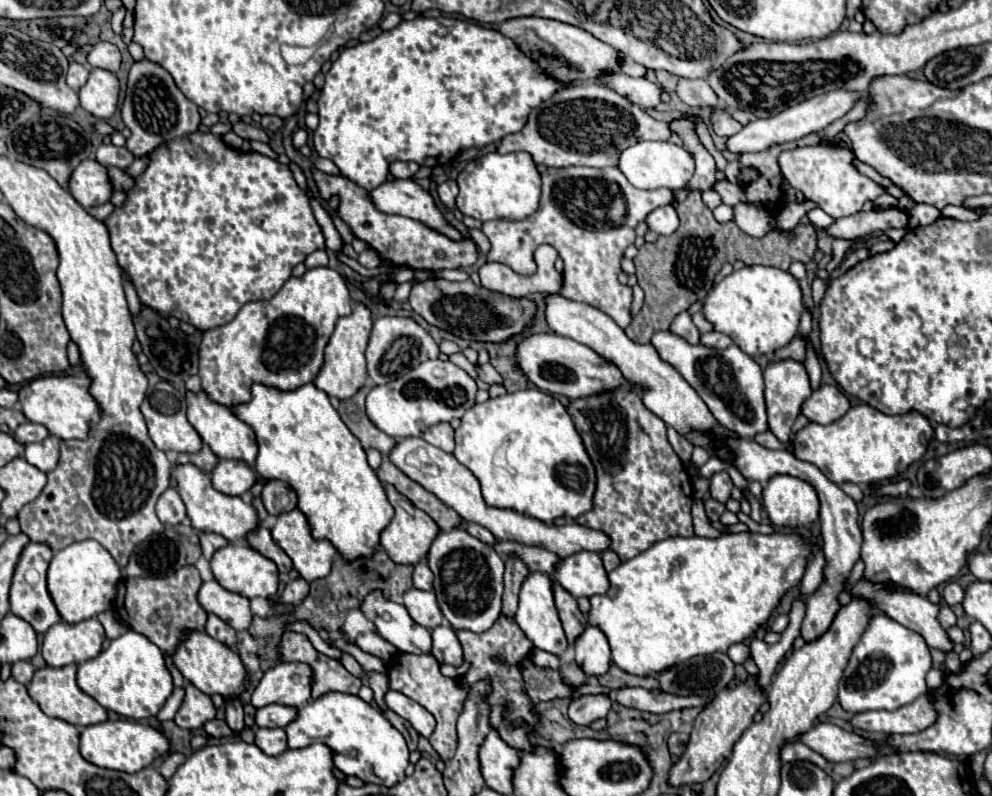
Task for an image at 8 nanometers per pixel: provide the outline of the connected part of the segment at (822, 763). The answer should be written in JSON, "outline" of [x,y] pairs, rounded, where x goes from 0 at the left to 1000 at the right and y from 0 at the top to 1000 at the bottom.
{"outline":[[[807,931],[793,933],[789,938],[789,943],[787,943],[787,956],[791,956],[791,959],[797,959],[797,956],[816,956],[816,959],[822,959],[824,964],[832,966],[834,971],[838,971],[838,959],[832,951],[824,948],[824,943],[811,938],[811,933],[807,933]]]}

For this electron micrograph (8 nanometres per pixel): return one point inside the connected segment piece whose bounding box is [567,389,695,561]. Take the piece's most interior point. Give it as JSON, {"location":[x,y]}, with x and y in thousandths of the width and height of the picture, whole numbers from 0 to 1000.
{"location":[650,623]}

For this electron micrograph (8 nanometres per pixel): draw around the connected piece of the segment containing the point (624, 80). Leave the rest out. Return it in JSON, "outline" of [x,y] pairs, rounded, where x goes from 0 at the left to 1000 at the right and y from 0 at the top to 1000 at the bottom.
{"outline":[[[614,92],[608,97],[608,104],[620,112],[624,119],[630,119],[646,137],[658,137],[666,129],[666,109],[648,97],[640,99],[630,92]]]}

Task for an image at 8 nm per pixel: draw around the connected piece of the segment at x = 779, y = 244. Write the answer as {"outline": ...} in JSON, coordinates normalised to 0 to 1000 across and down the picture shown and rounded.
{"outline":[[[697,240],[689,255],[680,258],[680,263],[682,263],[684,275],[686,275],[684,288],[680,293],[672,295],[672,298],[664,298],[660,305],[650,305],[644,313],[644,320],[638,325],[640,335],[642,335],[642,353],[644,353],[646,363],[650,366],[648,388],[642,393],[638,406],[630,413],[632,423],[640,431],[654,431],[656,421],[662,418],[662,416],[674,413],[674,408],[678,406],[678,401],[686,391],[693,391],[701,378],[709,378],[719,361],[721,345],[725,343],[725,338],[731,330],[741,330],[743,325],[747,325],[751,333],[777,333],[777,335],[783,335],[783,338],[795,338],[795,333],[799,328],[816,330],[820,325],[822,315],[824,315],[824,290],[818,280],[805,280],[801,288],[797,288],[797,293],[779,288],[771,298],[761,300],[761,298],[755,298],[753,293],[749,293],[739,278],[735,278],[735,280],[721,278],[717,263],[711,260],[705,240]]]}

